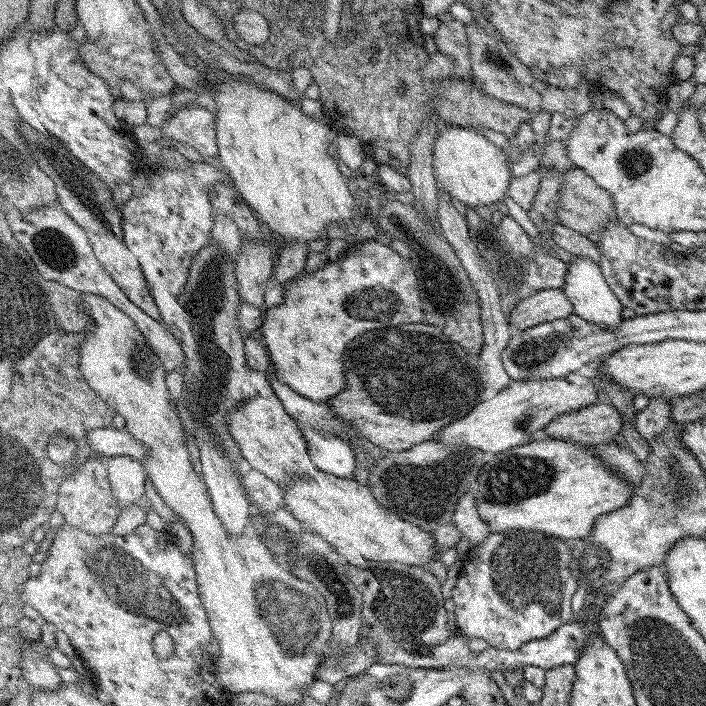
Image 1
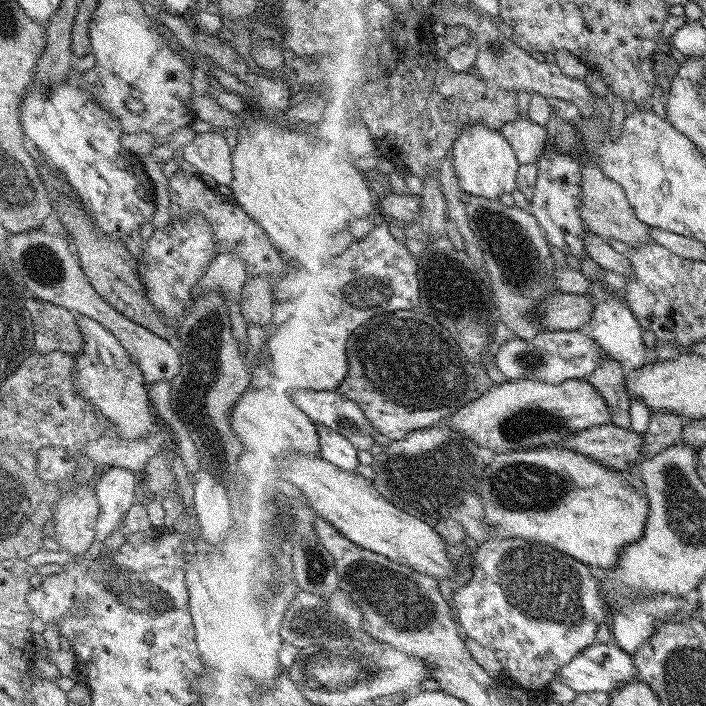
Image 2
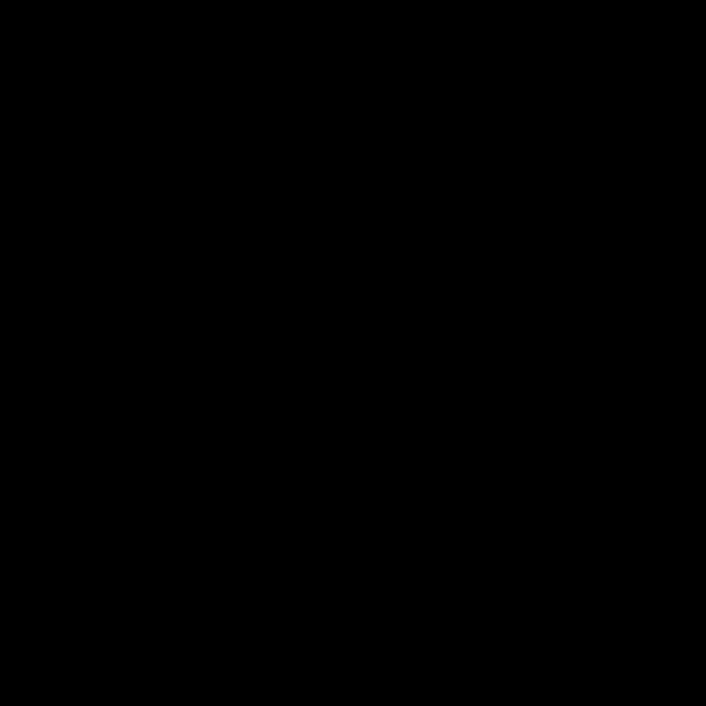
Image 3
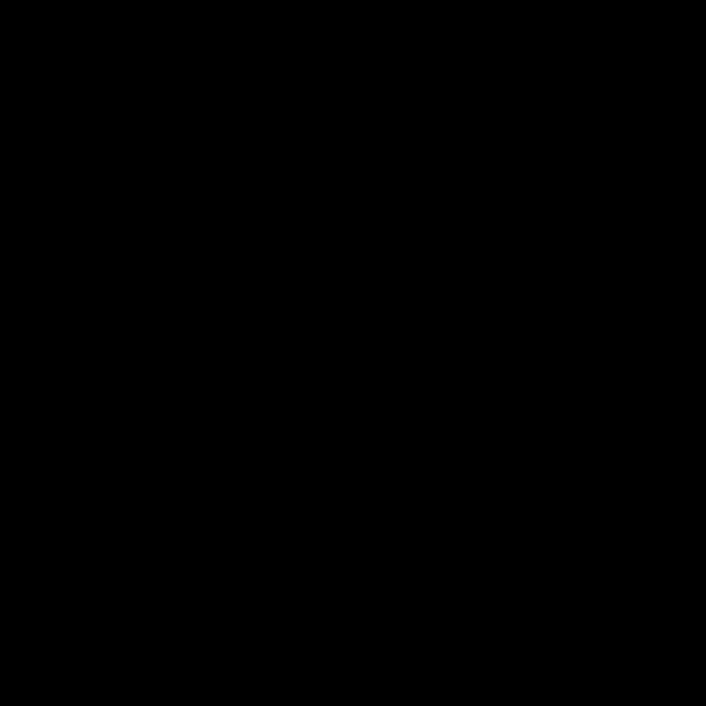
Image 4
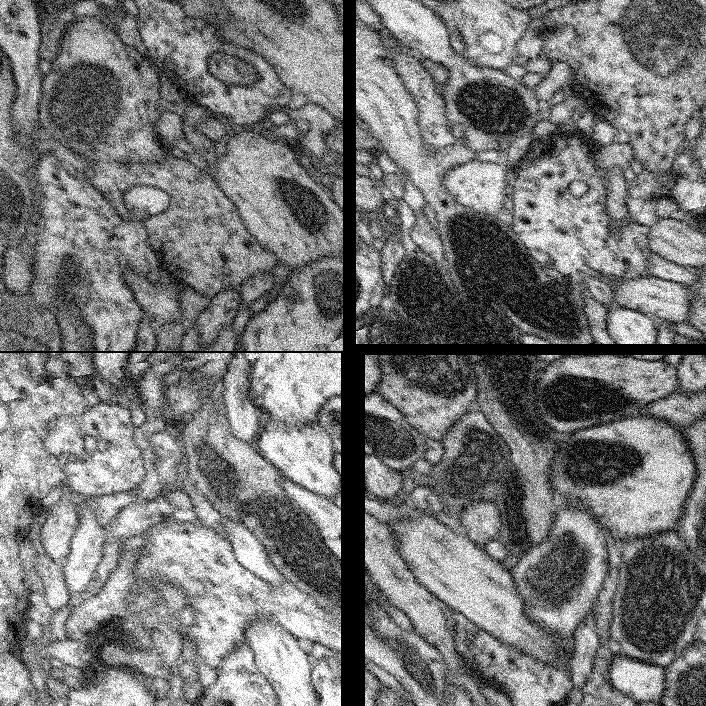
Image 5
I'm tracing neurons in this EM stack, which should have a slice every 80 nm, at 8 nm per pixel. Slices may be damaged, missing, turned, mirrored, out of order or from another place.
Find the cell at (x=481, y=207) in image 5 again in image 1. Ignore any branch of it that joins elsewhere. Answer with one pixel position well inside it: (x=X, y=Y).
(x=476, y=172)

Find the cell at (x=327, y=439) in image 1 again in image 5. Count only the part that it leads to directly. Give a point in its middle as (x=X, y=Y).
(x=381, y=481)

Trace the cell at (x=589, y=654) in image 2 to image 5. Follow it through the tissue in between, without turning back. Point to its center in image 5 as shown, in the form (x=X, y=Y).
(x=641, y=683)

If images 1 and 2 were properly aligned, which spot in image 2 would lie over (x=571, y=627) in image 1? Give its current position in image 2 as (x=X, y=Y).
(x=599, y=653)

